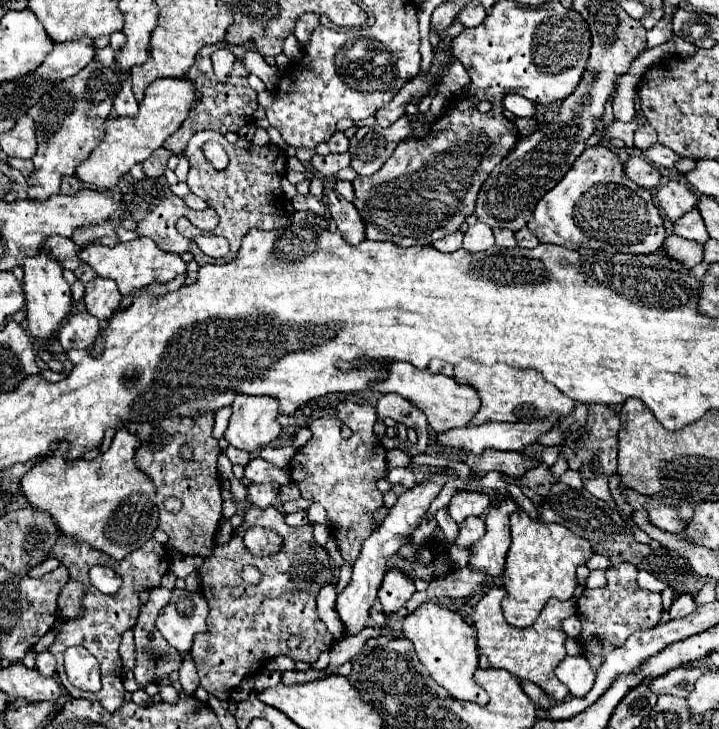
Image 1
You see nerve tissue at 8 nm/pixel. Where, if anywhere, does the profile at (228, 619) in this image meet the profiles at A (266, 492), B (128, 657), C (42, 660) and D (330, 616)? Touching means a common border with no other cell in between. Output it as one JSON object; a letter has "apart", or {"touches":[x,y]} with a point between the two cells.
{"A":{"touches":[260,507]},"B":"apart","C":"apart","D":{"touches":[319,614]}}

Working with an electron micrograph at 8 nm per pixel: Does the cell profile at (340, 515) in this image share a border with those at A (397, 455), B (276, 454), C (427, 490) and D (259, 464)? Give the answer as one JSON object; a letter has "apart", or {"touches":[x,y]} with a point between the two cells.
{"A":{"touches":[386,460]},"B":{"touches":[291,458]},"C":{"touches":[363,542]},"D":{"touches":[289,474]}}

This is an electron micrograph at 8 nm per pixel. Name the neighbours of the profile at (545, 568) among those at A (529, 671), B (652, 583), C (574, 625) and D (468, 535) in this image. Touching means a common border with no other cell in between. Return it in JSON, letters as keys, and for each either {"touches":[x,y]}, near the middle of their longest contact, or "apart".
{"A":{"touches":[537,616]},"B":"apart","C":"apart","D":"apart"}

